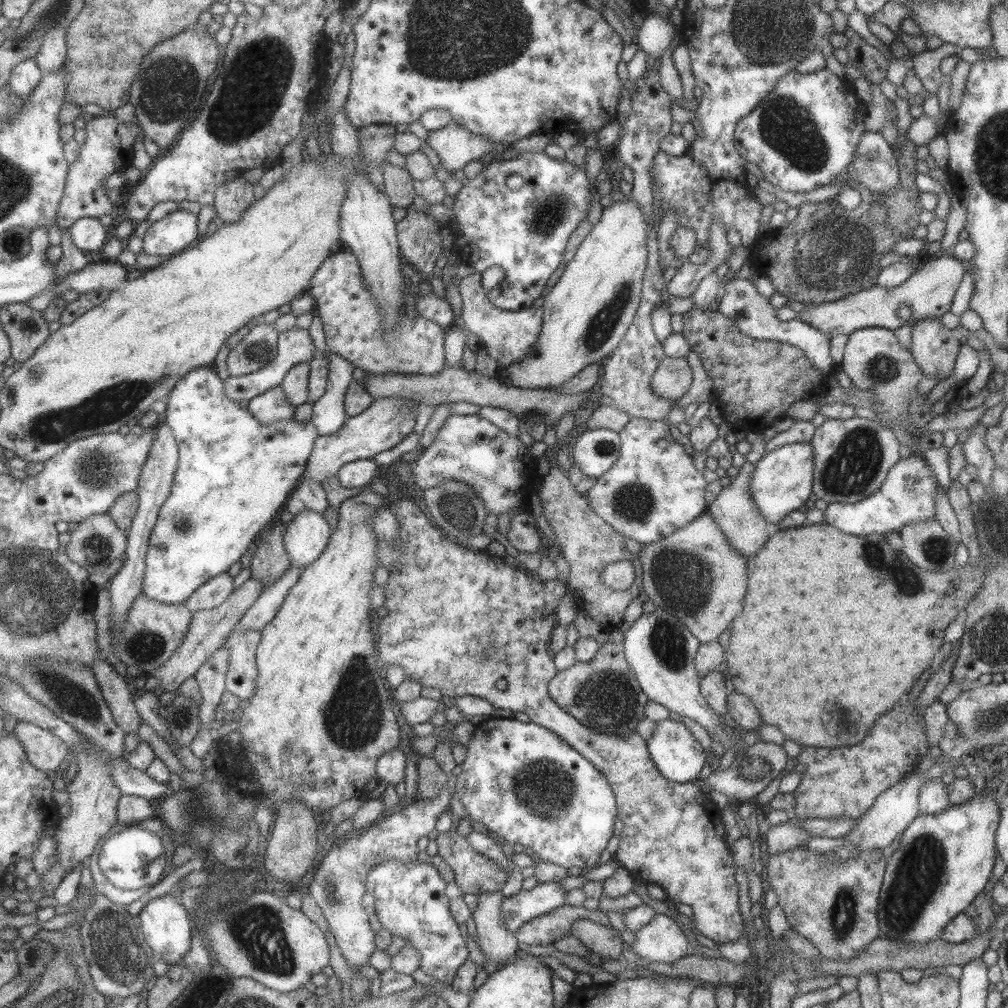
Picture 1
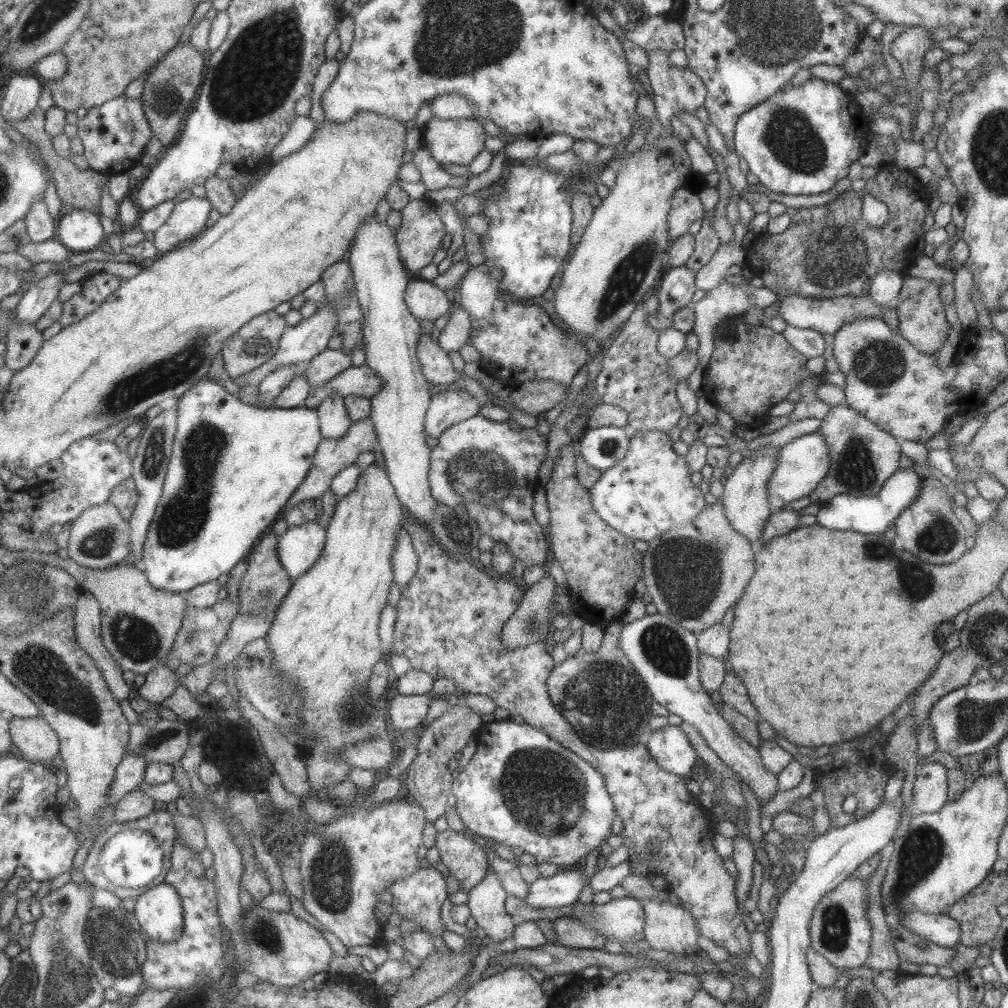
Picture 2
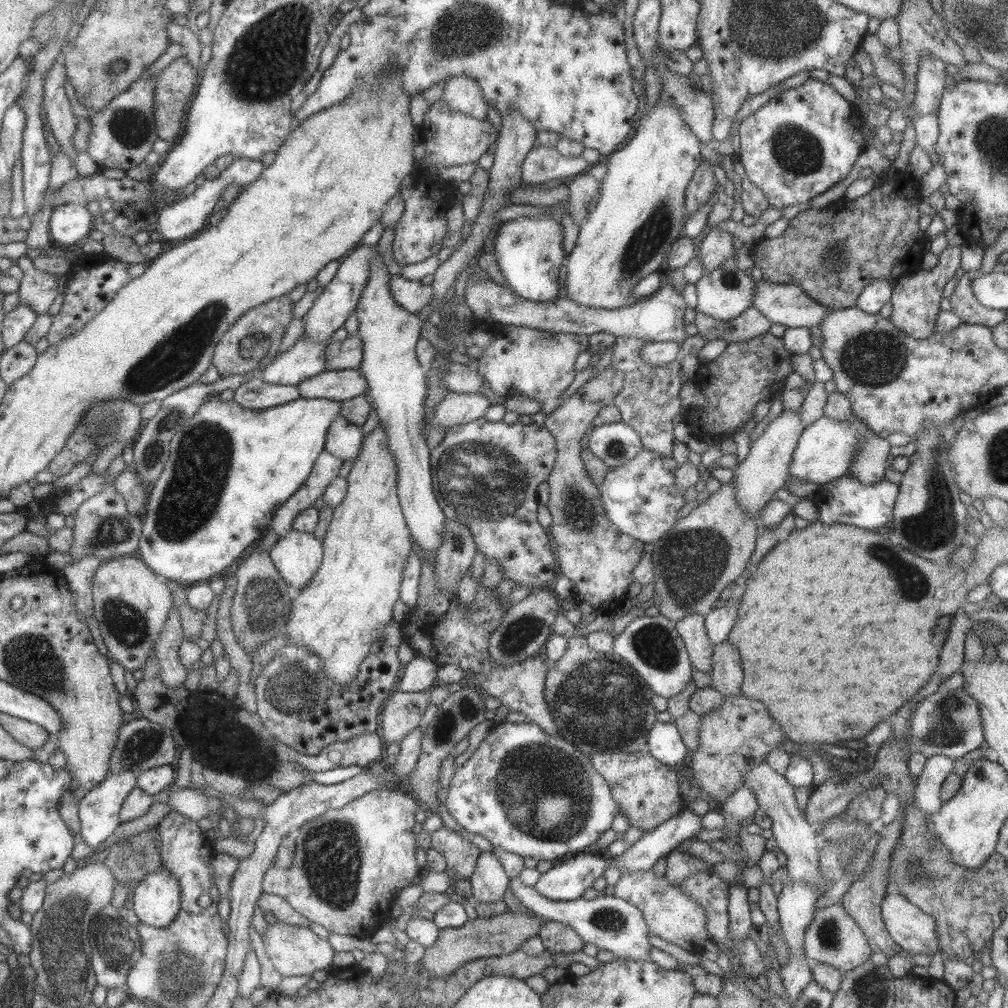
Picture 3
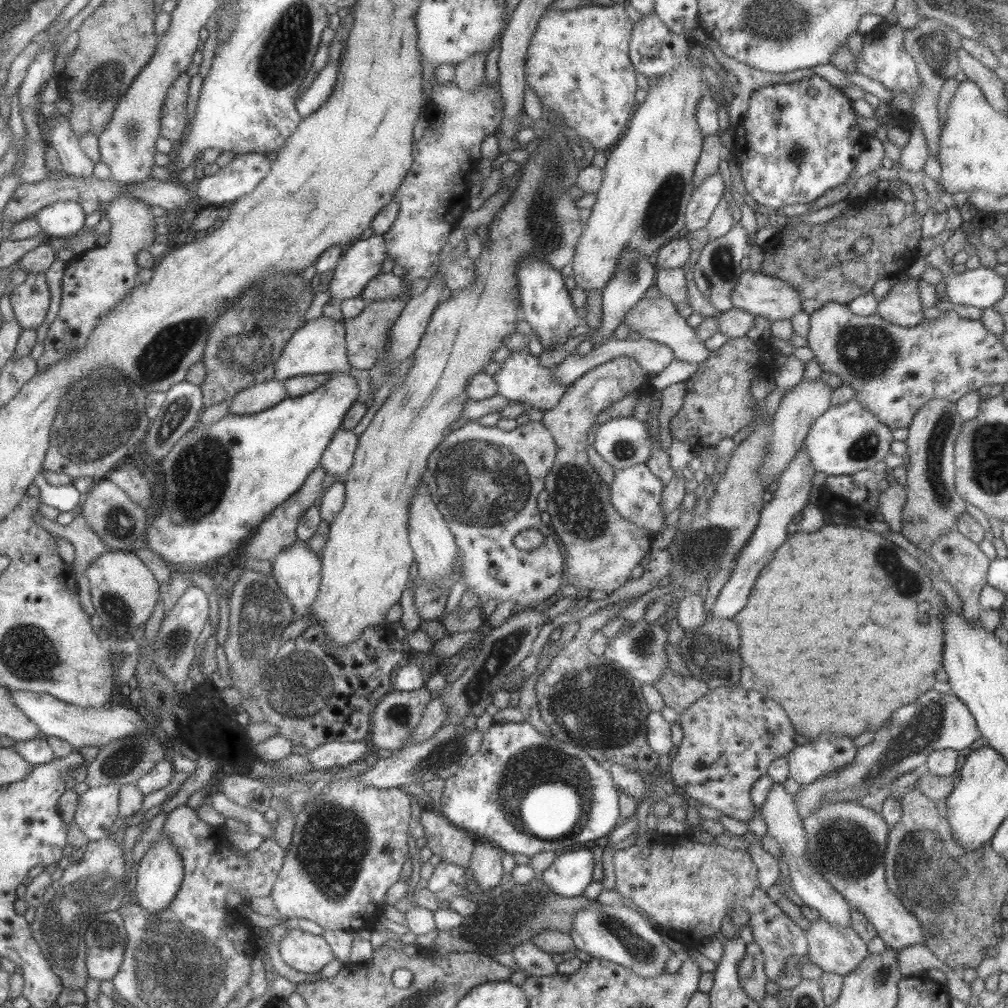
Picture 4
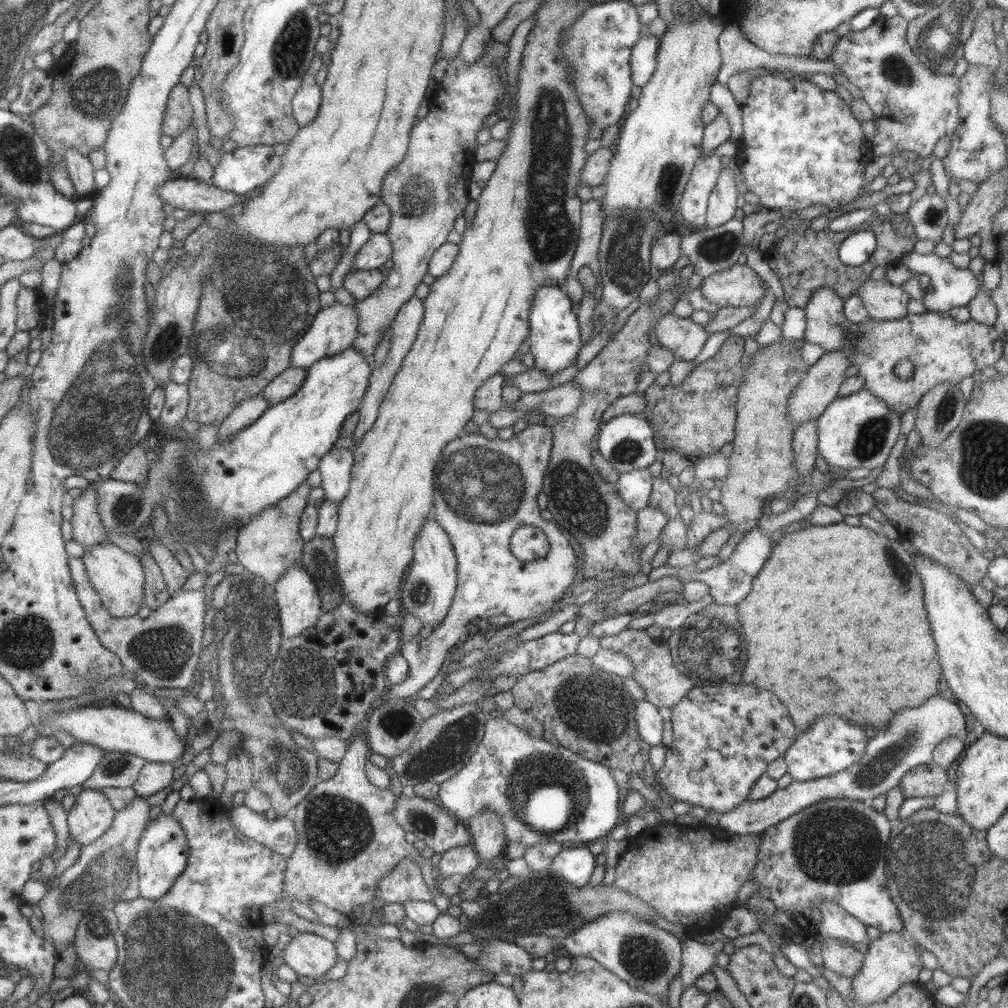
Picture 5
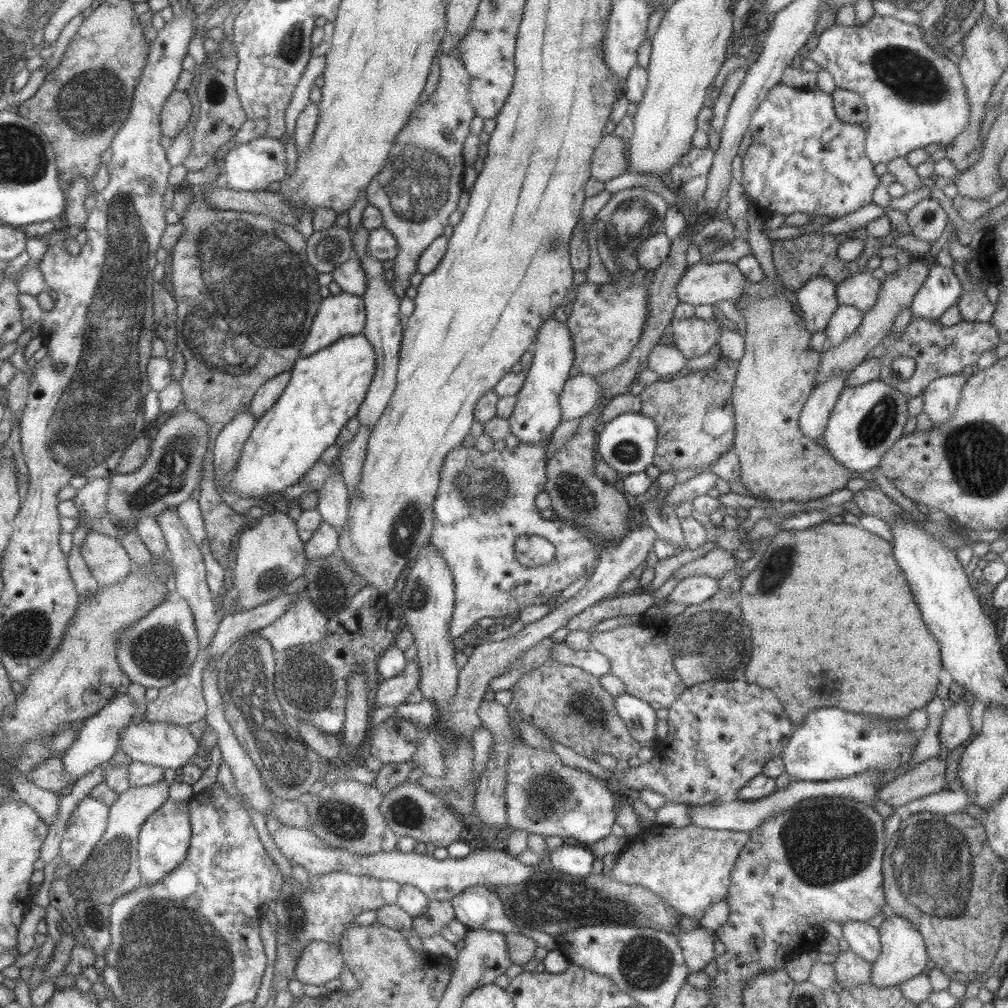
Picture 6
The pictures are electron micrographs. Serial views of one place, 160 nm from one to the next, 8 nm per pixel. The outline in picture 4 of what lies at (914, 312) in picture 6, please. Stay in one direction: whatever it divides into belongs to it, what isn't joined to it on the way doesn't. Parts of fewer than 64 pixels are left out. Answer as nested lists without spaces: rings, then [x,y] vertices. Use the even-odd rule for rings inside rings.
[[[937,246],[931,249],[925,256],[917,254],[914,261],[906,268],[906,273],[910,278],[920,278],[926,266],[932,266],[939,270],[942,274],[941,281],[945,284],[945,294],[951,304],[961,304],[971,306],[978,309],[991,307],[994,302],[999,300],[999,297],[1004,291],[1004,277],[998,276],[993,269],[979,265],[975,269],[965,269],[964,272],[956,274],[951,271],[951,263],[948,258],[942,254],[943,250]]]

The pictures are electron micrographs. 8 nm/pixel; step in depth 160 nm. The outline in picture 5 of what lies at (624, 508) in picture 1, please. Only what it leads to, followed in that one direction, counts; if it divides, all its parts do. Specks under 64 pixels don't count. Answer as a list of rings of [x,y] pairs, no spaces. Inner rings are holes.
[[[635,469],[620,473],[614,488],[623,504],[636,512],[648,508],[647,500],[651,494],[652,481],[653,477],[647,469]]]

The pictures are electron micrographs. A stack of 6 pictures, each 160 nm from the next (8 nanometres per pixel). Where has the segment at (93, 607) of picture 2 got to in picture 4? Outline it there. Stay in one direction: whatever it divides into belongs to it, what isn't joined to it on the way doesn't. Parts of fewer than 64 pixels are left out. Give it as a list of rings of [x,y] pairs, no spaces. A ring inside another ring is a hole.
[[[79,509],[76,511],[74,519],[63,526],[54,520],[48,520],[39,513],[33,515],[35,522],[47,529],[54,537],[64,538],[74,546],[74,560],[71,562],[69,572],[74,575],[85,576],[85,570],[95,557],[109,551],[109,545],[101,540],[101,537],[91,528],[91,525],[81,516]]]

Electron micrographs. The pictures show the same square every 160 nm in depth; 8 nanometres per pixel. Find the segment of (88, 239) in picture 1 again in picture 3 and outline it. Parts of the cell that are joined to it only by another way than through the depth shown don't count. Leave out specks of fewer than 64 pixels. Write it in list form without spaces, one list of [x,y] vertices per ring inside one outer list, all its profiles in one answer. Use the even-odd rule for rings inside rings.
[[[65,203],[53,208],[48,221],[52,242],[65,249],[73,248],[89,231],[91,215],[84,203]]]

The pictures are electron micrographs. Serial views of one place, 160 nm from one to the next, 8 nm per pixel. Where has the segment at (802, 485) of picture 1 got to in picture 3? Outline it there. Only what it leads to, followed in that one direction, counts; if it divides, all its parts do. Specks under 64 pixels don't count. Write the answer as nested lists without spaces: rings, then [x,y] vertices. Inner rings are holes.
[[[849,413],[844,421],[821,415],[813,424],[803,428],[795,445],[795,451],[791,454],[787,480],[814,482],[820,485],[840,478],[847,473],[849,463],[853,461],[855,451],[861,445],[861,437],[871,432],[853,413]]]

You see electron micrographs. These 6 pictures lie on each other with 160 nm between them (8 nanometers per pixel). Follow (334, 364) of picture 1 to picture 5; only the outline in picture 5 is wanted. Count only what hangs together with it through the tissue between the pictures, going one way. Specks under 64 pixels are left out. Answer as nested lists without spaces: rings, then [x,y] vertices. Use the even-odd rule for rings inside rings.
[[[350,448],[331,450],[321,458],[316,471],[321,474],[320,487],[323,489],[323,502],[329,501],[335,507],[339,507],[349,489],[351,468]]]

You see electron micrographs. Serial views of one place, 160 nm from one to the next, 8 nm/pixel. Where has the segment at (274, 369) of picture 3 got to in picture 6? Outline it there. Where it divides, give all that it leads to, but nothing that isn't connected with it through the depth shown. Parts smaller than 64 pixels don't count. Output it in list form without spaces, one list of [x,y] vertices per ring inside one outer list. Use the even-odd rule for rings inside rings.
[[[345,291],[323,298],[300,348],[301,356],[309,356],[345,335],[362,332],[365,326],[362,297]]]

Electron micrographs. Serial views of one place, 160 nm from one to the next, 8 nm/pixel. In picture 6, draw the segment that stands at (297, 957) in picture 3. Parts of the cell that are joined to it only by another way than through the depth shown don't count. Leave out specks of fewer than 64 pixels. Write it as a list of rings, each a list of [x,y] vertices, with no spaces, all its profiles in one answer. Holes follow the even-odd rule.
[[[314,941],[299,955],[294,978],[301,985],[324,986],[339,977],[343,964],[338,944]]]

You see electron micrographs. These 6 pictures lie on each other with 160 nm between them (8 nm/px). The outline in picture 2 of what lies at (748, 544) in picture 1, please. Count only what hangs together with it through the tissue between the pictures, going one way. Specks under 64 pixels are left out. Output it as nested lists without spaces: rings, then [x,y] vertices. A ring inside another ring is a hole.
[[[760,448],[755,454],[751,454],[749,458],[743,458],[736,465],[733,472],[726,477],[723,484],[723,494],[718,499],[719,504],[723,506],[723,512],[731,526],[747,537],[751,544],[758,542],[759,534],[767,522],[768,516],[771,514],[769,502],[767,502],[767,483],[771,479],[771,473],[775,469],[775,461],[779,455],[779,448]]]

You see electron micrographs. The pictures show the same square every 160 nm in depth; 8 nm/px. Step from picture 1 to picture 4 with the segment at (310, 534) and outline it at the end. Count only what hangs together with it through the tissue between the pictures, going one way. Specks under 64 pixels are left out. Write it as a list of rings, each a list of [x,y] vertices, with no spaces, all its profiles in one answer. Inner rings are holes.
[[[296,540],[270,563],[275,583],[287,597],[296,618],[307,615],[319,590],[319,555],[303,540]]]

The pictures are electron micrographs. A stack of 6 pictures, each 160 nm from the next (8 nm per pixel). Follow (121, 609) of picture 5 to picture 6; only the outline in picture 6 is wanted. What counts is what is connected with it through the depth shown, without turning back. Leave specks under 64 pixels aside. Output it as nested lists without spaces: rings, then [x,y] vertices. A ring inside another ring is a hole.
[[[90,528],[80,544],[80,555],[98,587],[113,586],[131,572],[131,562],[119,541]]]

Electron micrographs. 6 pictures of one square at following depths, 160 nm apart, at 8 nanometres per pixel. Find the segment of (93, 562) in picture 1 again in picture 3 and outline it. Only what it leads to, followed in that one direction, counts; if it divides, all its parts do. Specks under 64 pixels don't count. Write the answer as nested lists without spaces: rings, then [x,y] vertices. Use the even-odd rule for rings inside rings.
[[[117,456],[107,470],[107,483],[103,486],[103,492],[91,496],[85,500],[72,517],[69,519],[73,540],[69,555],[73,560],[84,556],[96,556],[101,562],[113,560],[112,558],[123,555],[136,555],[138,540],[141,536],[142,521],[137,515],[131,516],[126,510],[125,502],[115,492],[114,478],[125,469],[122,456]]]

